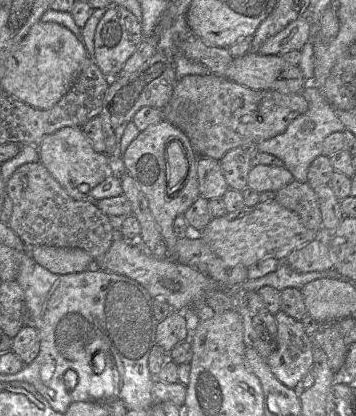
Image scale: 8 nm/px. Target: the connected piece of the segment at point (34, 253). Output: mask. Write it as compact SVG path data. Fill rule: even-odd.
M27 247L29 255L34 261L54 274L64 275L84 272L94 263L93 257L80 248Z

